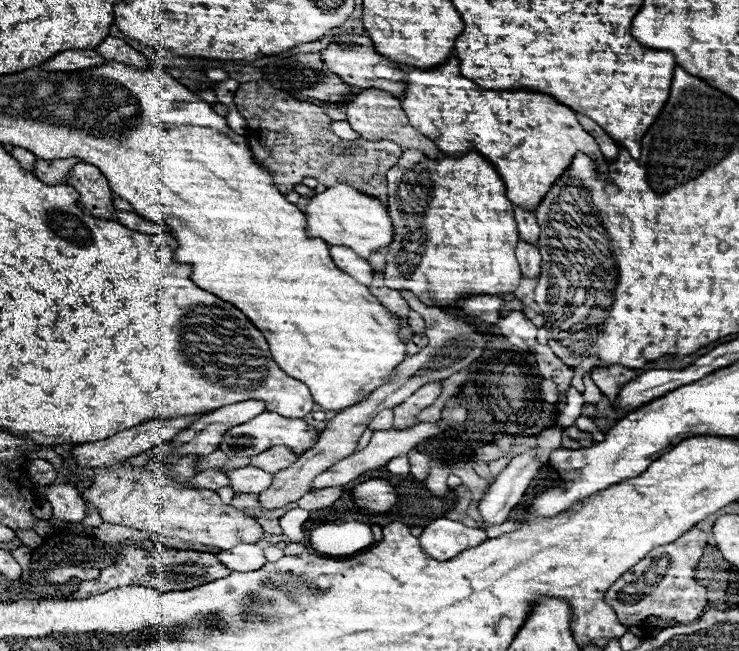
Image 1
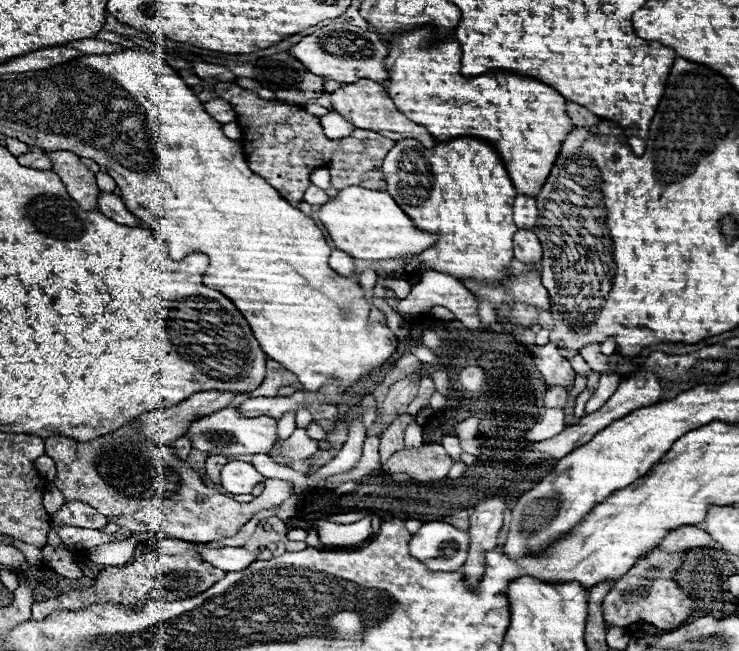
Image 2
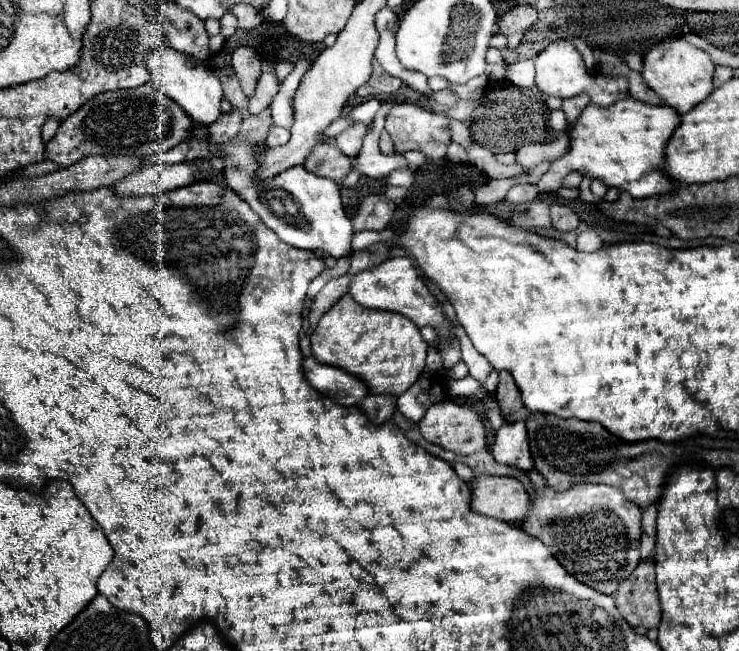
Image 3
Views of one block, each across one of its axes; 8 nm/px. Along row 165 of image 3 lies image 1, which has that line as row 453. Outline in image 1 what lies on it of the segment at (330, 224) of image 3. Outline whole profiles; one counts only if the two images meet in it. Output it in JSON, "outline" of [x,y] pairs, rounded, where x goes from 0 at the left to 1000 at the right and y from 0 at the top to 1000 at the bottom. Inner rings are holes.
{"outline":[[[357,633],[352,639],[346,639],[344,645],[338,648],[330,648],[325,654],[317,654],[311,657],[303,670],[300,670],[300,679],[298,679],[298,691],[306,697],[306,700],[346,700],[368,685],[390,685],[392,691],[401,694],[401,697],[407,699],[414,691],[419,690],[422,682],[428,680],[432,668],[428,665],[421,653],[417,654],[411,645],[406,642],[384,642],[384,639],[376,639],[373,633]],[[414,661],[414,667],[411,667]]]}

